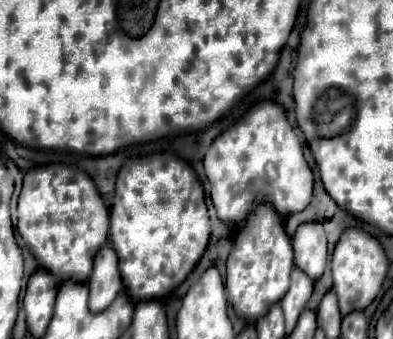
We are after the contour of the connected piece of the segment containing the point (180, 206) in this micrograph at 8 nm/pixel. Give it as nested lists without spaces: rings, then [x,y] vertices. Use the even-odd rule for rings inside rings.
[[[170,152],[128,160],[118,172],[114,206],[110,210],[110,244],[120,260],[124,286],[134,302],[160,300],[178,288],[192,268],[200,262],[210,236],[210,218],[204,202],[204,190],[196,172]]]

